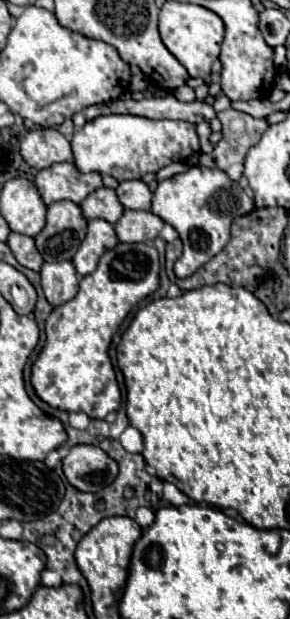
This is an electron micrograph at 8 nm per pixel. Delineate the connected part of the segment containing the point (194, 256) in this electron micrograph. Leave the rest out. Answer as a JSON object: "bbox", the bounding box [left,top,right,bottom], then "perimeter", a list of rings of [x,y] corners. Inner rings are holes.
{"bbox":[152,166,254,278],"perimeter":[[[192,166],[188,172],[158,182],[158,188],[152,196],[152,212],[166,224],[176,228],[180,240],[184,242],[184,252],[174,266],[176,276],[188,278],[212,256],[216,256],[230,240],[232,220],[248,214],[250,210],[254,210],[254,202],[248,188],[232,182],[222,170]]]}

